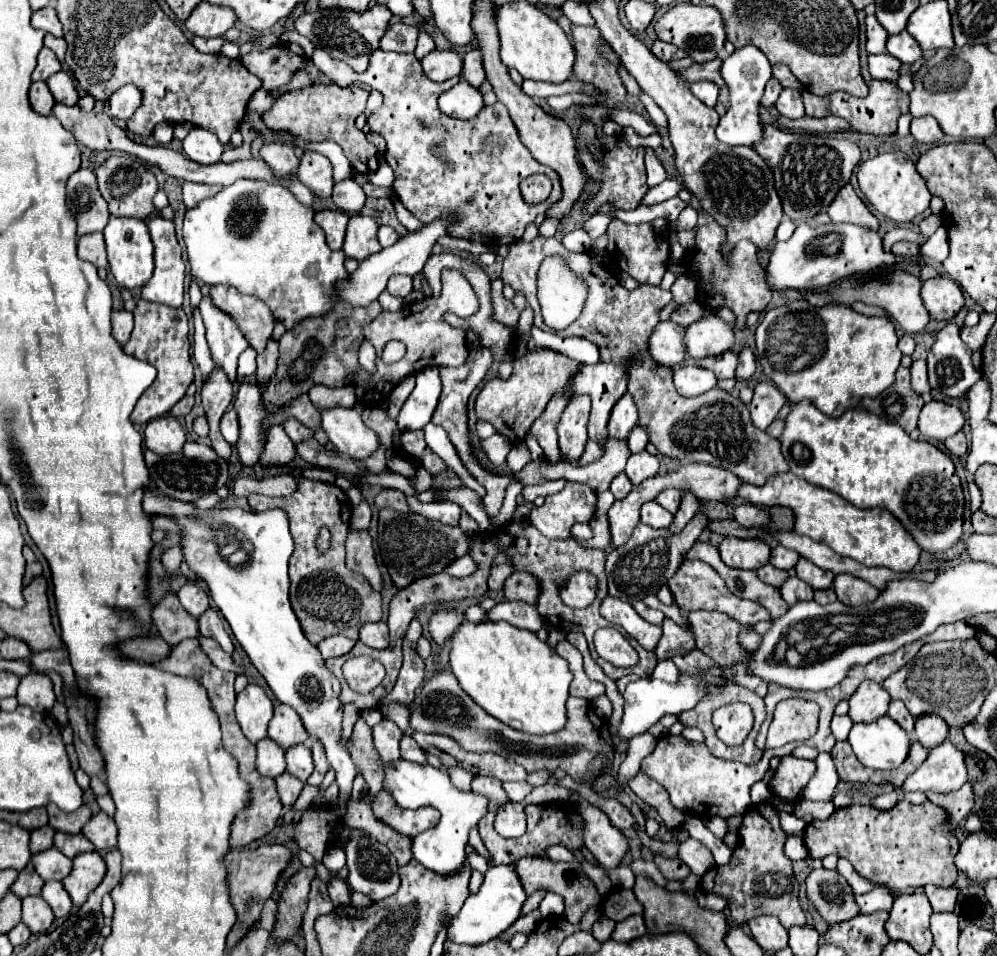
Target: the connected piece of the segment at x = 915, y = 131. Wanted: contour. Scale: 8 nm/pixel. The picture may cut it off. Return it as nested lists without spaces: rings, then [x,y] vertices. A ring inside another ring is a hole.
[[[918,117],[918,119],[912,119],[912,137],[918,143],[932,145],[932,143],[938,143],[944,137],[944,133],[934,117]]]

